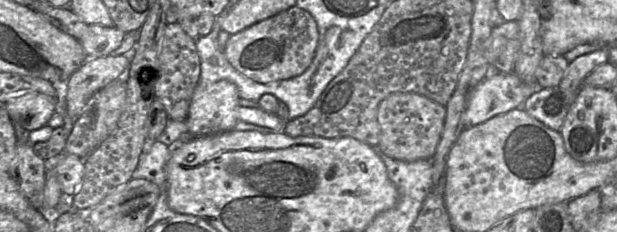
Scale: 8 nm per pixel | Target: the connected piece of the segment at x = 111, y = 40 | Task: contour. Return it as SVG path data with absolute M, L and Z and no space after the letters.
M89 25L80 43L89 58L114 57L112 53L121 46L125 36L116 26Z

